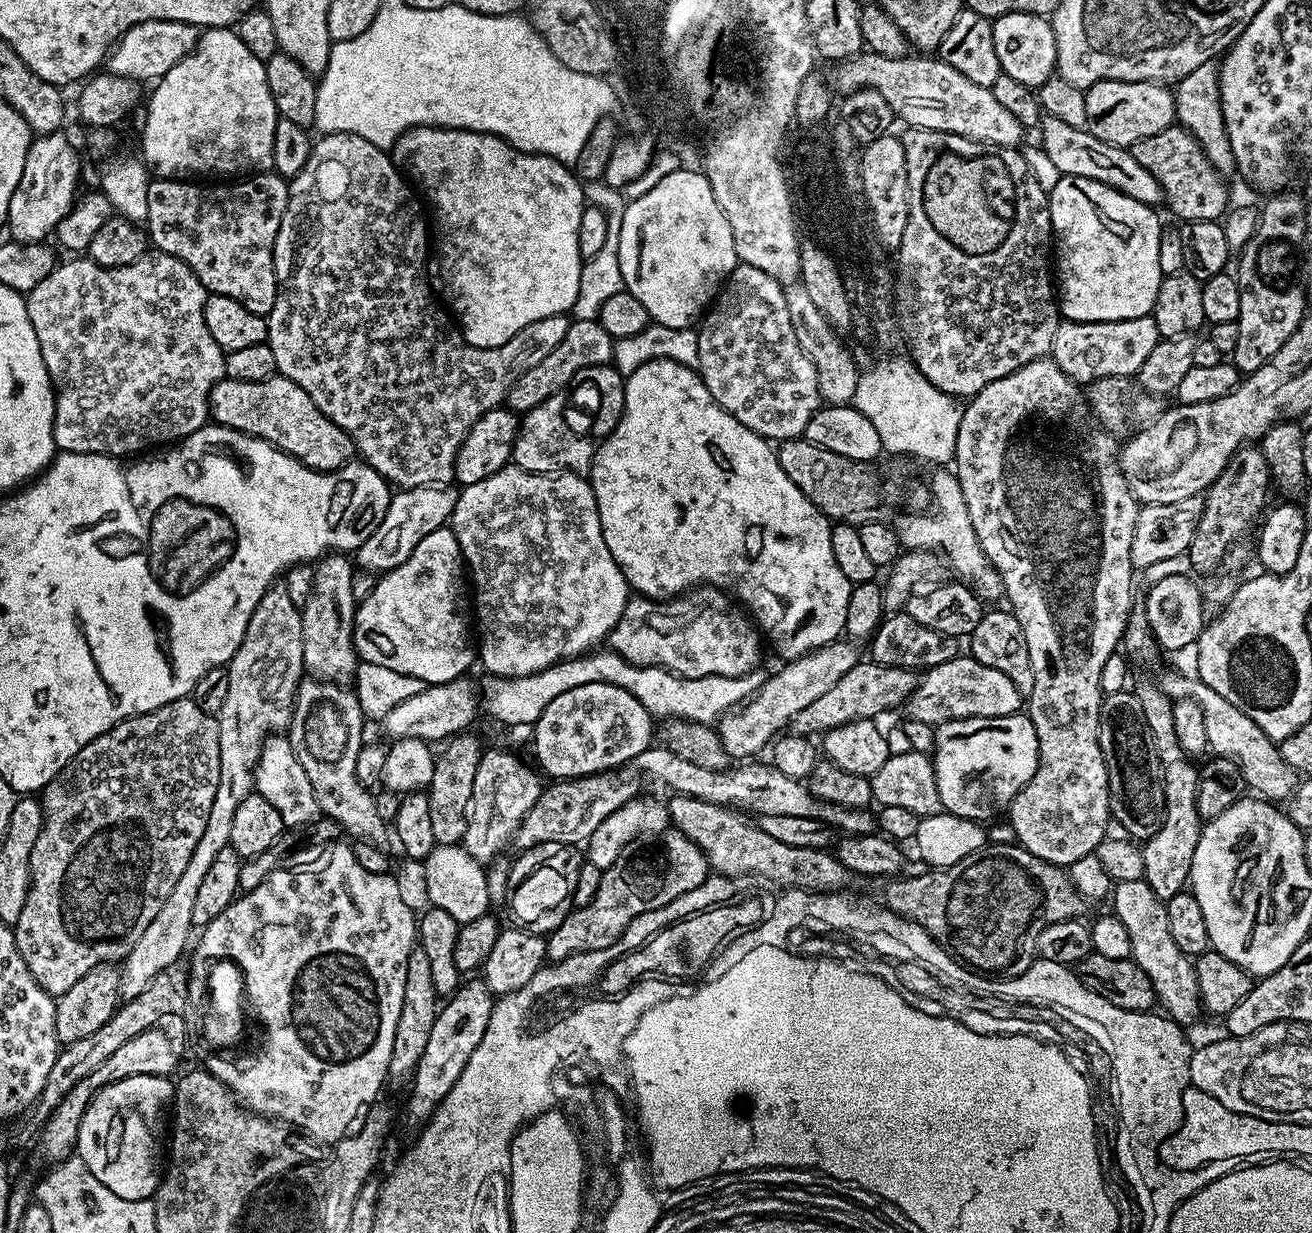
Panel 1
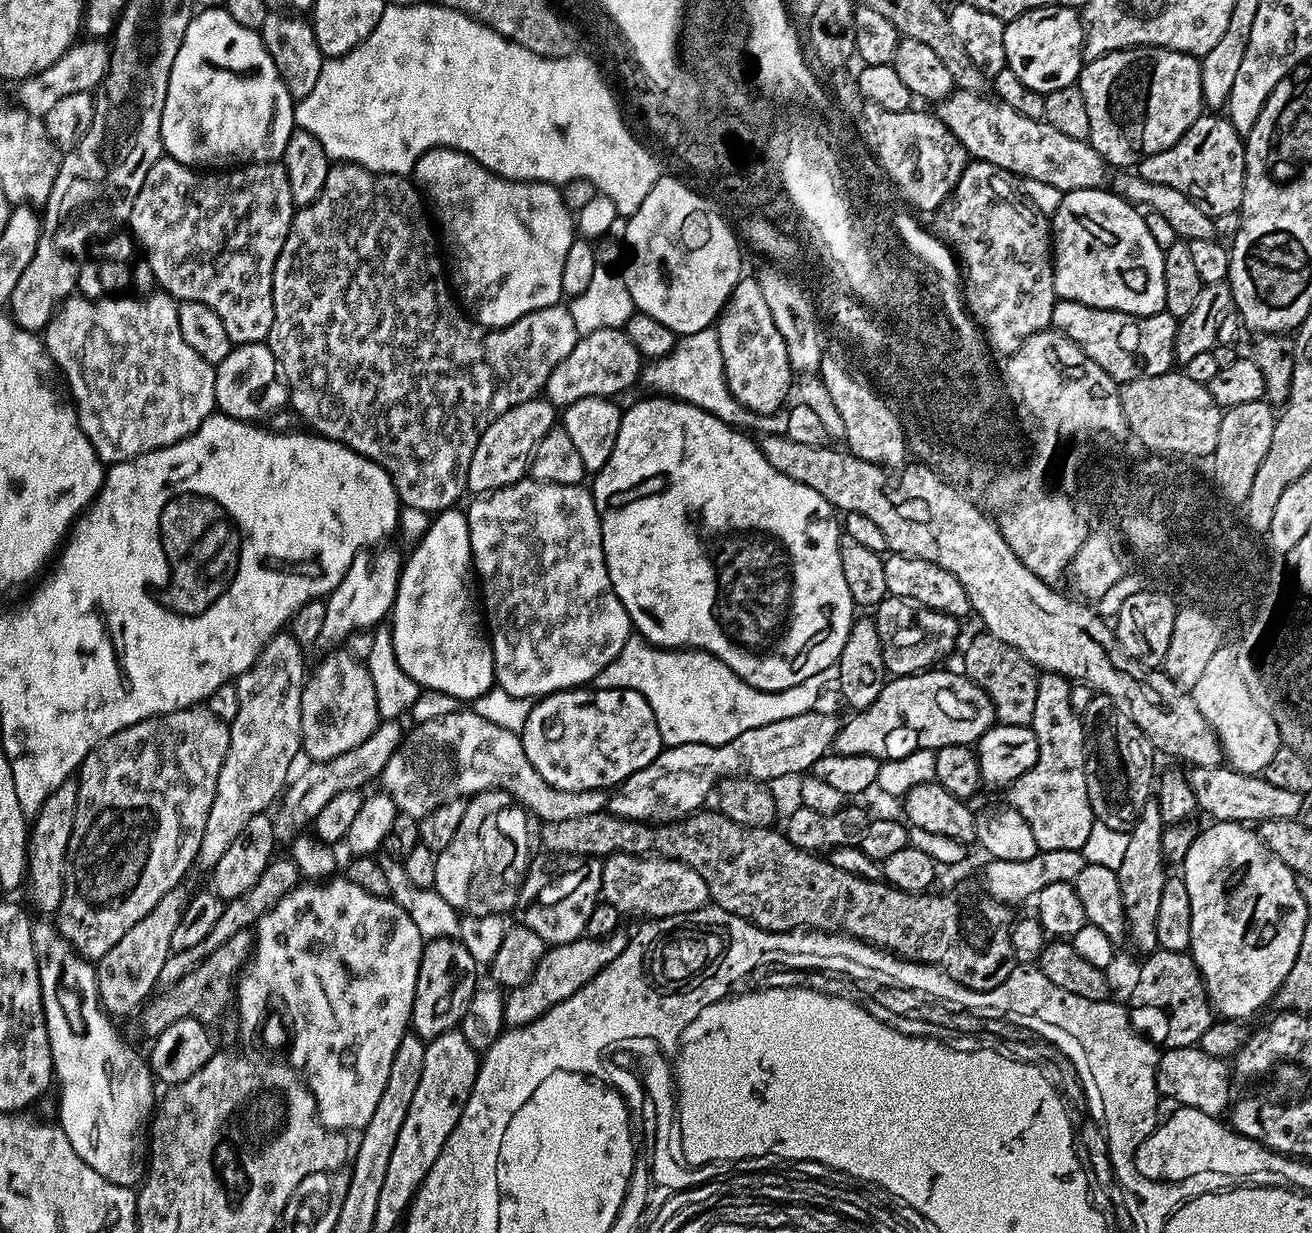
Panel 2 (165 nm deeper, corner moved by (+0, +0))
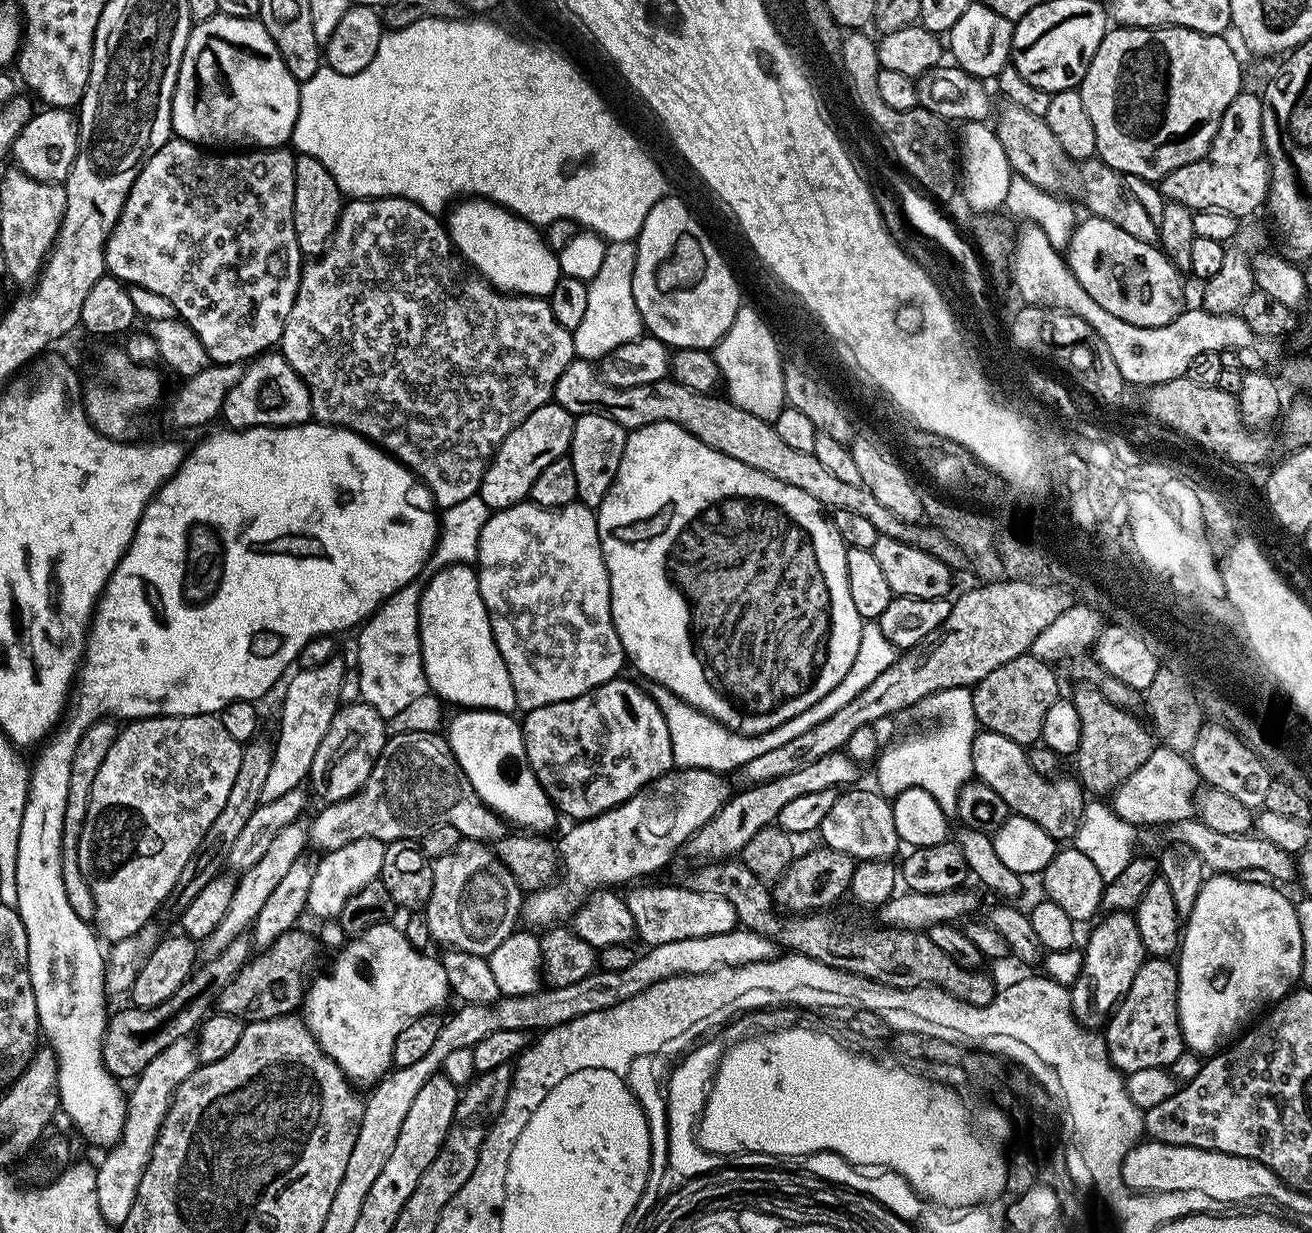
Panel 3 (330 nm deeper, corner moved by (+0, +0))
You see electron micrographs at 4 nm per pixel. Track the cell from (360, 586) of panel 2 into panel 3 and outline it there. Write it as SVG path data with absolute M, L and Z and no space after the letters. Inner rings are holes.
M334 658L317 668L293 671L287 677L283 685L284 701L280 704L280 737L274 740L270 775L262 785L262 801L282 798L286 790L299 788L309 779L318 745L326 736L336 709L341 707L339 690L345 669L345 662Z

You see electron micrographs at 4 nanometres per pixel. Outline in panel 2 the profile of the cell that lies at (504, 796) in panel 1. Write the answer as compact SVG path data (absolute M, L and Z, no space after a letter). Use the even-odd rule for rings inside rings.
M503 790L479 792L465 803L454 842L436 857L435 890L464 916L504 916L516 906L520 884L528 873L530 813Z

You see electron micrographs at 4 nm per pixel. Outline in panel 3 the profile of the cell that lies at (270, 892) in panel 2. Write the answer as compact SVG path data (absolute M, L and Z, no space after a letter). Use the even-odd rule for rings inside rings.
M247 933L240 934L219 955L207 959L206 963L203 961L189 976L188 981L170 998L166 998L166 1002L153 1008L125 1006L121 1012L113 1011L108 1017L108 1027L104 1030L102 1042L102 1058L108 1073L121 1082L135 1081L140 1072L150 1066L151 1060L158 1058L158 1054L166 1050L166 1046L187 1039L207 1017L217 996L248 962L251 954L251 937Z

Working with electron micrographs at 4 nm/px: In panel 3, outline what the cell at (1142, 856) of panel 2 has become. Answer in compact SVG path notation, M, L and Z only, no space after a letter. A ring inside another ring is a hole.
M1109 912L1088 936L1088 945L1082 948L1084 965L1080 979L1070 985L1072 1012L1083 1028L1096 1030L1107 1025L1109 1014L1116 1011L1124 995L1134 982L1134 974L1143 966L1146 953L1142 946L1142 934L1138 934L1136 918L1132 912Z

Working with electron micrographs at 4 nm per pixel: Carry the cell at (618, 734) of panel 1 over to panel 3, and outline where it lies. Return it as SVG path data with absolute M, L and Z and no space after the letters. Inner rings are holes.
M624 679L608 680L578 698L538 706L523 717L528 765L534 770L536 781L544 787L544 793L563 815L565 812L569 816L569 821L594 818L626 802L650 781L673 771L670 730L662 710L645 689L643 692L638 685Z

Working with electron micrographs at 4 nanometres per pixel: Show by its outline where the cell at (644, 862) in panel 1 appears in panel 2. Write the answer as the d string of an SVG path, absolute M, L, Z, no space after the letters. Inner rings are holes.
M617 930L611 936L605 936L602 940L593 938L581 938L565 944L553 944L545 951L544 956L538 962L534 974L521 988L513 988L504 997L504 1022L508 1028L521 1028L534 1023L546 1010L558 1006L566 998L570 998L586 982L590 982L601 972L614 958L624 953L629 947L630 940L624 930Z

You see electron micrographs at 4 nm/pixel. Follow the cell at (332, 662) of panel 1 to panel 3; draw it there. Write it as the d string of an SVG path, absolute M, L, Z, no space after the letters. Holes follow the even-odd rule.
M363 702L337 708L326 736L318 745L318 754L314 754L311 791L316 791L324 804L337 804L359 792L370 778L378 754L382 754L385 739L386 721L380 717L378 710Z

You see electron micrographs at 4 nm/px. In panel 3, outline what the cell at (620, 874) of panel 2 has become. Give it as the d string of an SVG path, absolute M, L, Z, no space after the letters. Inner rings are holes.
M648 884L645 888L636 888L632 893L627 893L626 896L628 905L630 906L630 914L634 914L634 922L636 923L636 935L642 941L645 940L645 945L651 946L654 944L665 944L666 942L678 942L682 938L702 938L710 934L726 934L737 927L738 921L736 919L736 911L734 906L730 906L730 902L726 902L726 898L721 896L711 896L710 894L702 894L701 892L691 892L687 886L680 886L680 888L671 888L668 884Z

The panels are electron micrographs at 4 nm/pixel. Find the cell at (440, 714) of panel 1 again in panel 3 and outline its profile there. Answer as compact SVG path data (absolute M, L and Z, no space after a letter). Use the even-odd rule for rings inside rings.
M304 822L286 826L276 835L274 842L270 842L270 850L266 850L266 854L262 854L262 858L258 858L254 866L239 873L234 898L230 898L226 915L222 917L222 922L218 922L214 934L210 934L207 940L203 941L203 951L205 948L209 952L207 953L209 957L216 957L226 946L229 946L230 942L233 942L234 938L251 929L252 923L258 918L258 910L262 910L266 898L270 898L270 894L278 887L278 881L290 871L290 866L294 866L296 860L305 855L304 844L306 848L309 843L308 829L309 825Z

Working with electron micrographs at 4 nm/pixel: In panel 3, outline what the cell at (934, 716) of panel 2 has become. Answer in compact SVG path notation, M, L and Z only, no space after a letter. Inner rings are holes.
M847 751L831 752L826 758L818 758L810 762L810 766L802 766L802 770L794 770L794 774L784 774L765 784L754 784L745 787L745 792L733 795L720 807L720 813L706 826L699 828L684 843L683 855L688 855L692 862L715 862L726 860L743 853L746 842L758 834L767 824L777 823L782 806L787 806L793 798L802 794L810 794L818 790L839 789L841 786L852 786L860 776L861 765ZM853 783L853 784L852 784ZM844 784L844 785L840 785Z

